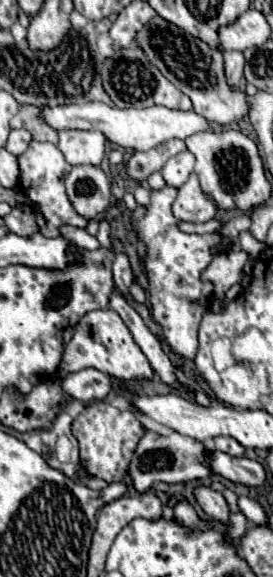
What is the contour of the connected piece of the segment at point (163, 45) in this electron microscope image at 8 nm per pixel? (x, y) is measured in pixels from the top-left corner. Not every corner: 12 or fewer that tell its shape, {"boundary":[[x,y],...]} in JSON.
{"boundary":[[154,17],[136,41],[150,63],[224,127],[248,115],[224,53]]}

